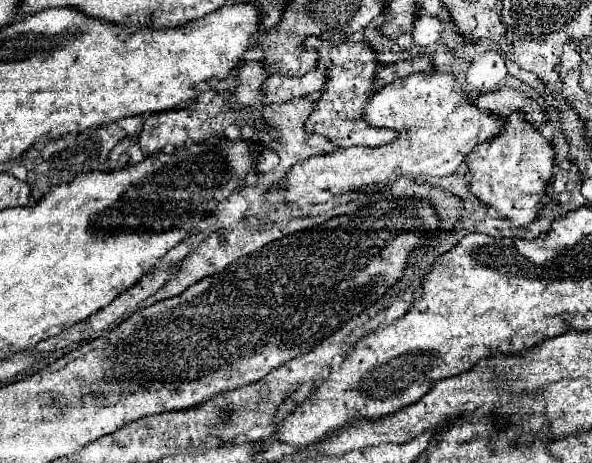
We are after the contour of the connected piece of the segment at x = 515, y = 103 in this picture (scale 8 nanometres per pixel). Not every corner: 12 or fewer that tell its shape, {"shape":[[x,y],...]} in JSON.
{"shape":[[502,87],[474,101],[496,115],[522,113],[538,127],[546,111],[526,93]]}

